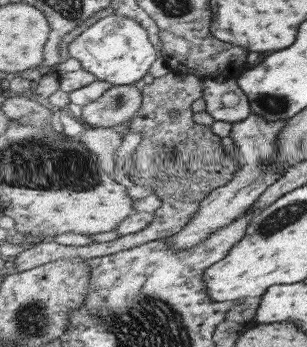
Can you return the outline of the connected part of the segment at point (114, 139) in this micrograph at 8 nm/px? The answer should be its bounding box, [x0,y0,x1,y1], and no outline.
[78,127,122,177]

